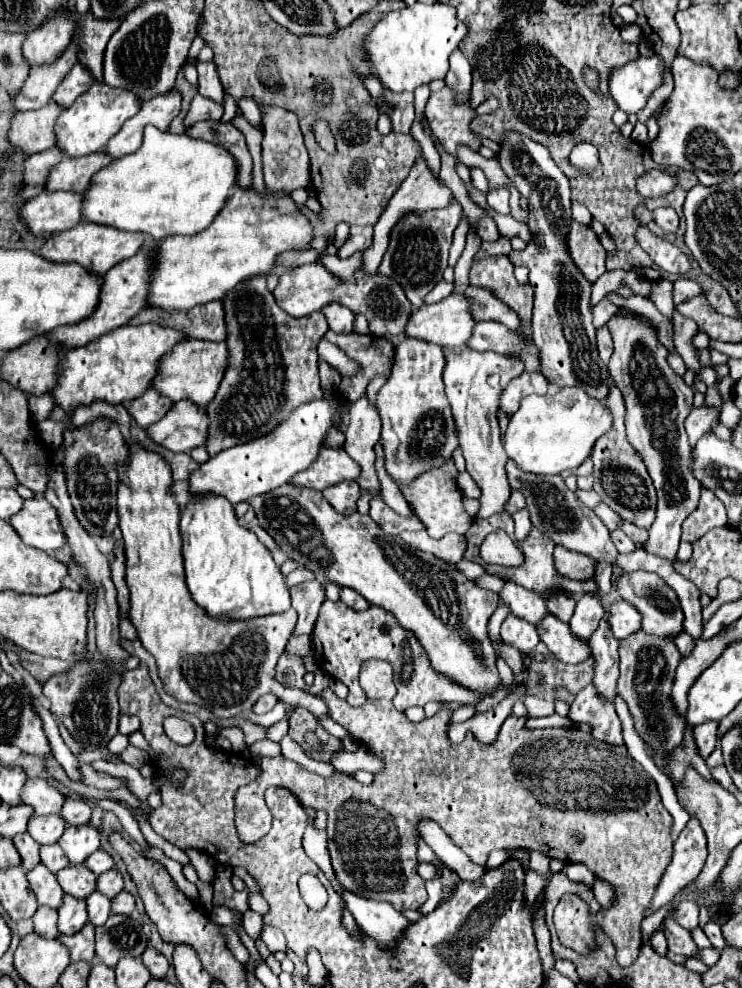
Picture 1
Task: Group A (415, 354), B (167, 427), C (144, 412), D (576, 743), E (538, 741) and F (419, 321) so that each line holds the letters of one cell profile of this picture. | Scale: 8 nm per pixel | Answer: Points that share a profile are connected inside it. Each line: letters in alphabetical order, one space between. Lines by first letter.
A
B
C
D E
F

